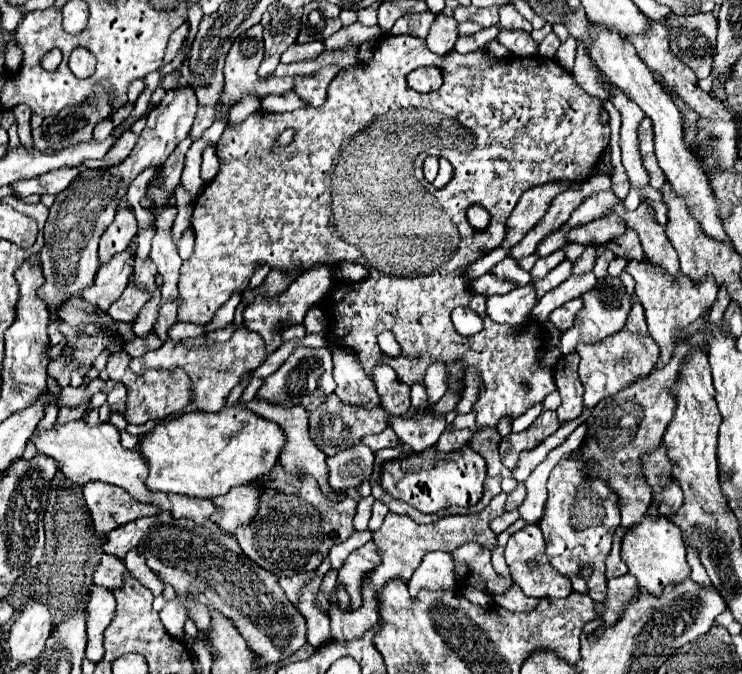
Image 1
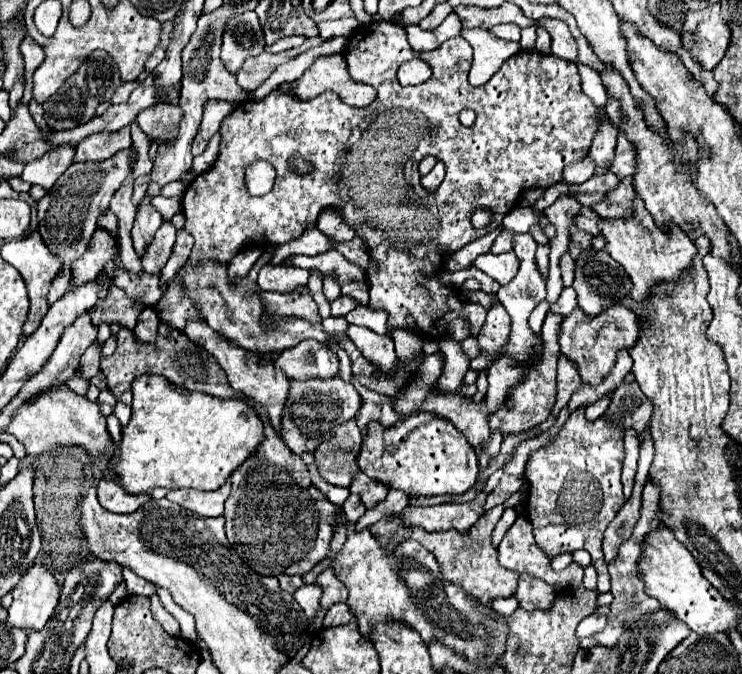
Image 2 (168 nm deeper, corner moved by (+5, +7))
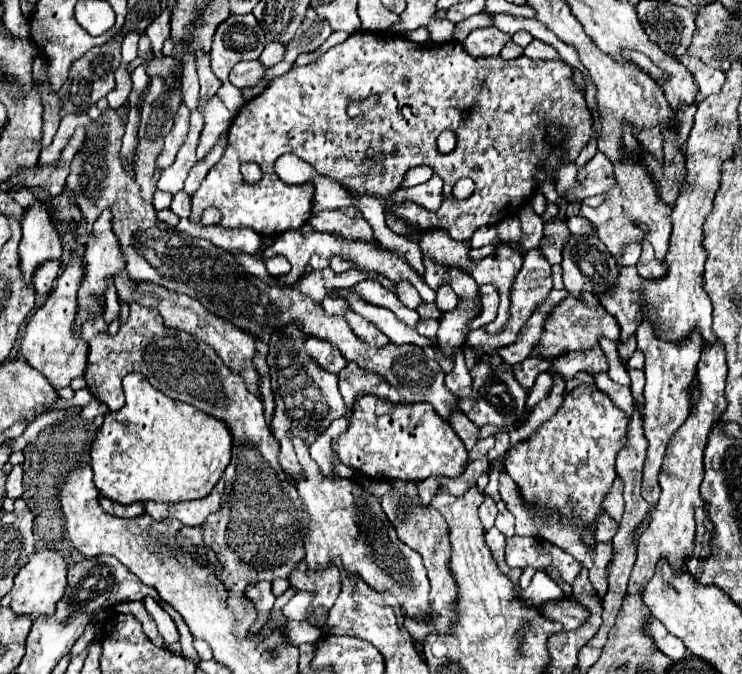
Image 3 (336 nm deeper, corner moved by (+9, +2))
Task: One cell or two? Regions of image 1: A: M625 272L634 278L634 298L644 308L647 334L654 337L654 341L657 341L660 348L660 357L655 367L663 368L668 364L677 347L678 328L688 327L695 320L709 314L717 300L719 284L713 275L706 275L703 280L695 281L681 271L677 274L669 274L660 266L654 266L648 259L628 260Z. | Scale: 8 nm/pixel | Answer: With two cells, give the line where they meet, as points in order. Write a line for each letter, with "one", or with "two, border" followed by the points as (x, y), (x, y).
A: one

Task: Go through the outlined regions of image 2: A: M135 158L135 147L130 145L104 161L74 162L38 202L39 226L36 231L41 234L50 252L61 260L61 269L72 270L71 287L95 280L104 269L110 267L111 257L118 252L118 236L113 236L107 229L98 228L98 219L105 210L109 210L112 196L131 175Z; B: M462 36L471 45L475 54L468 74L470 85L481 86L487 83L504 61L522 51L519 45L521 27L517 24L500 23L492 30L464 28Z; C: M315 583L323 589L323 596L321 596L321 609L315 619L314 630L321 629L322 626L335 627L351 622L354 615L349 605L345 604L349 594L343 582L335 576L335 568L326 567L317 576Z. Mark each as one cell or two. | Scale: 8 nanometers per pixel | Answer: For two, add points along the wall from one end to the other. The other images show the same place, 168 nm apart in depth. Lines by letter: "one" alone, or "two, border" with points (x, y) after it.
A: two, border (98, 228), (89, 238), (85, 252), (72, 263), (72, 269)
B: two, border (492, 30), (491, 32), (501, 39), (518, 42)
C: two, border (344, 604), (334, 603), (324, 613), (321, 621), (322, 625)

